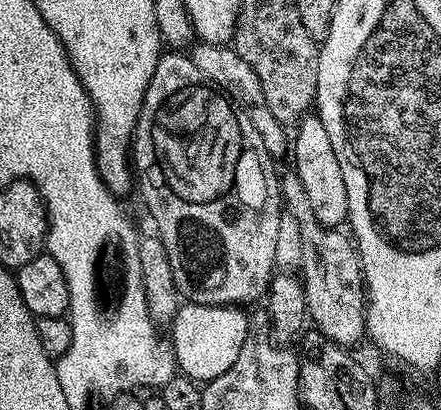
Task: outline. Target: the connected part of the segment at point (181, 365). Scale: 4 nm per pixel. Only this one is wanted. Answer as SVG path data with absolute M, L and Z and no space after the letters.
M183 303L174 315L172 351L177 371L195 382L209 382L220 378L240 355L240 346L251 335L250 324L241 307L221 304Z

